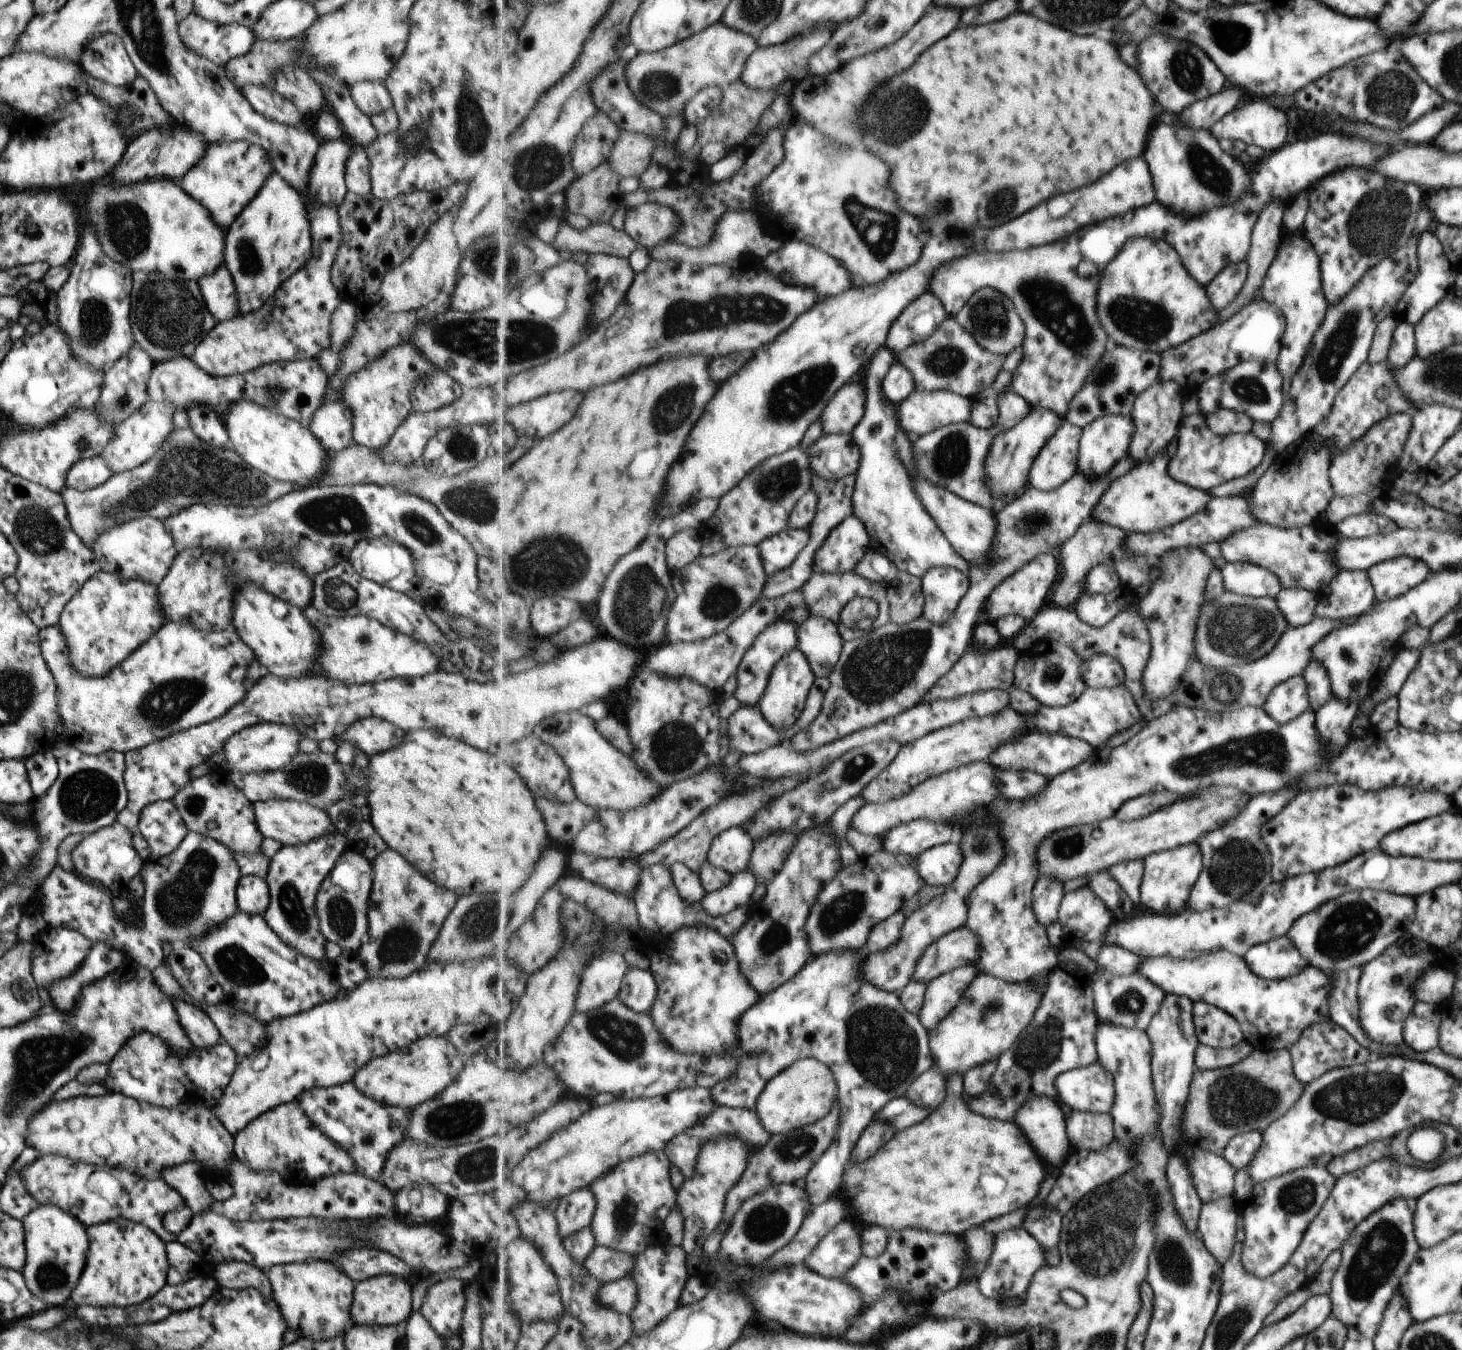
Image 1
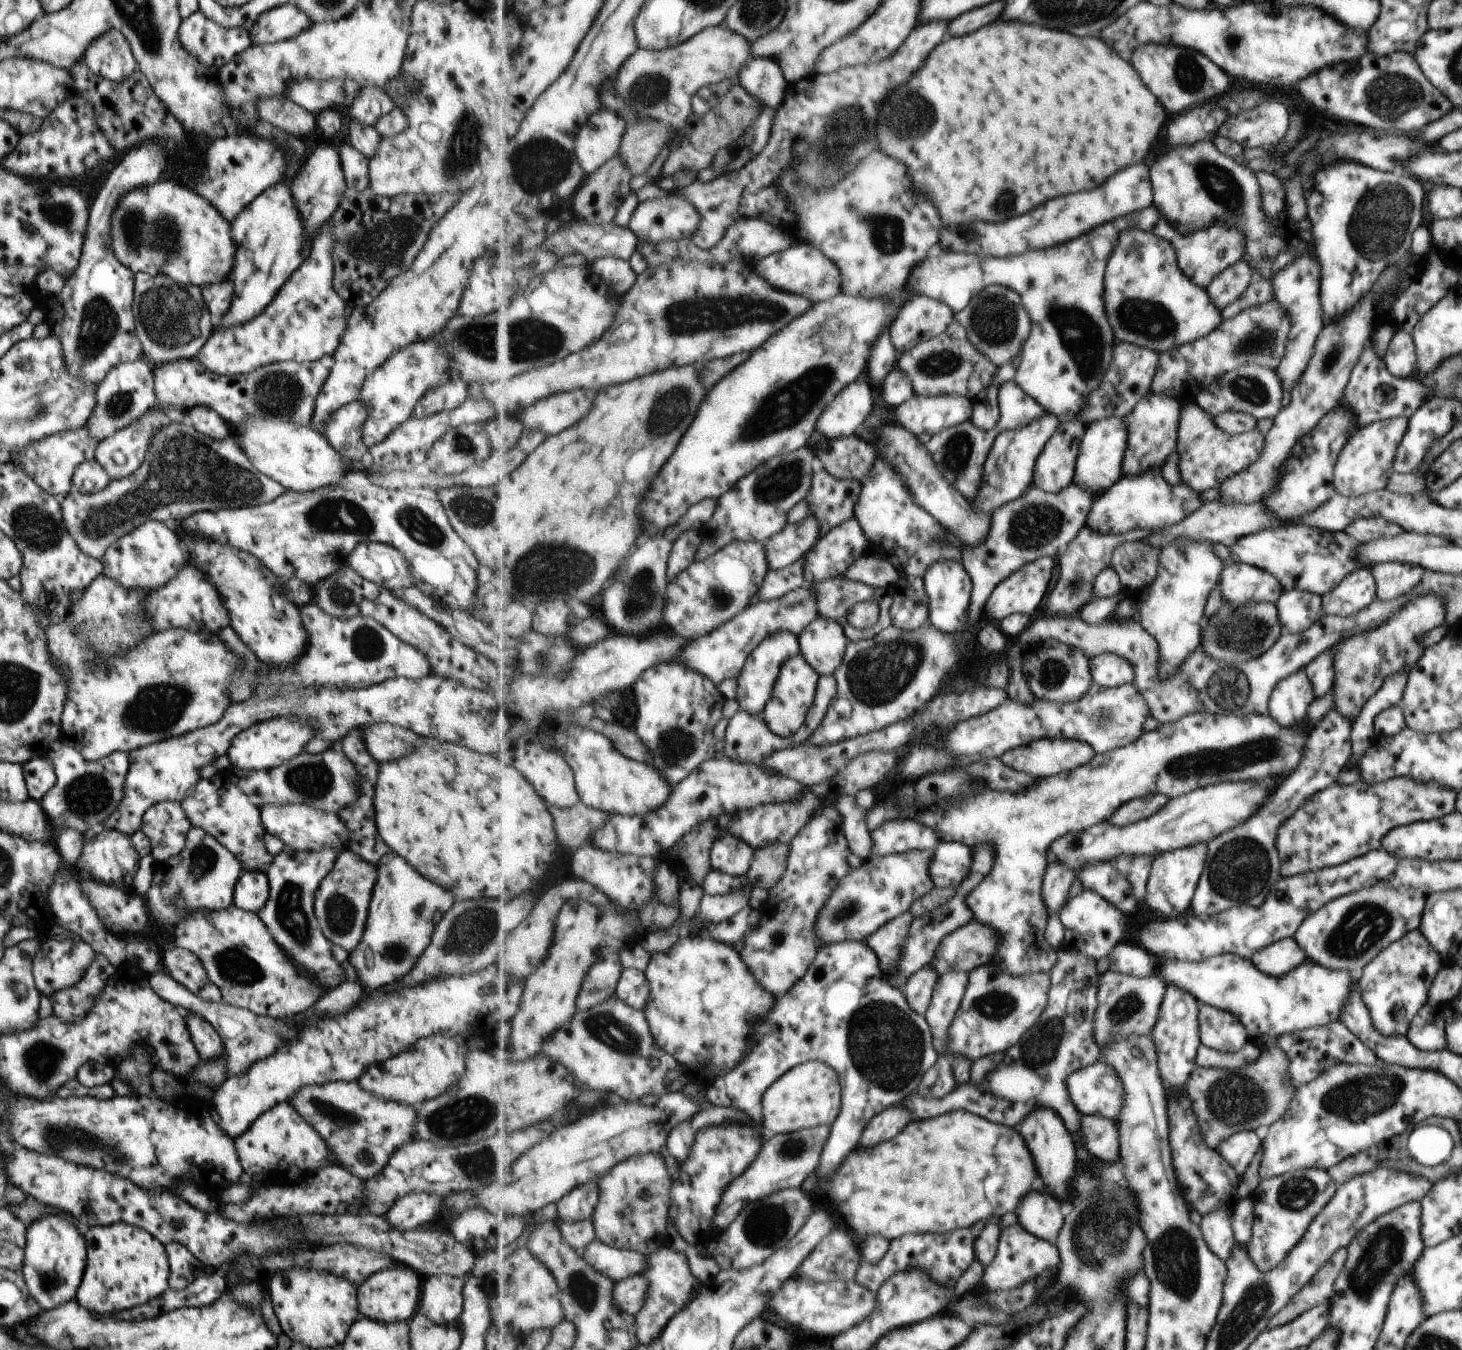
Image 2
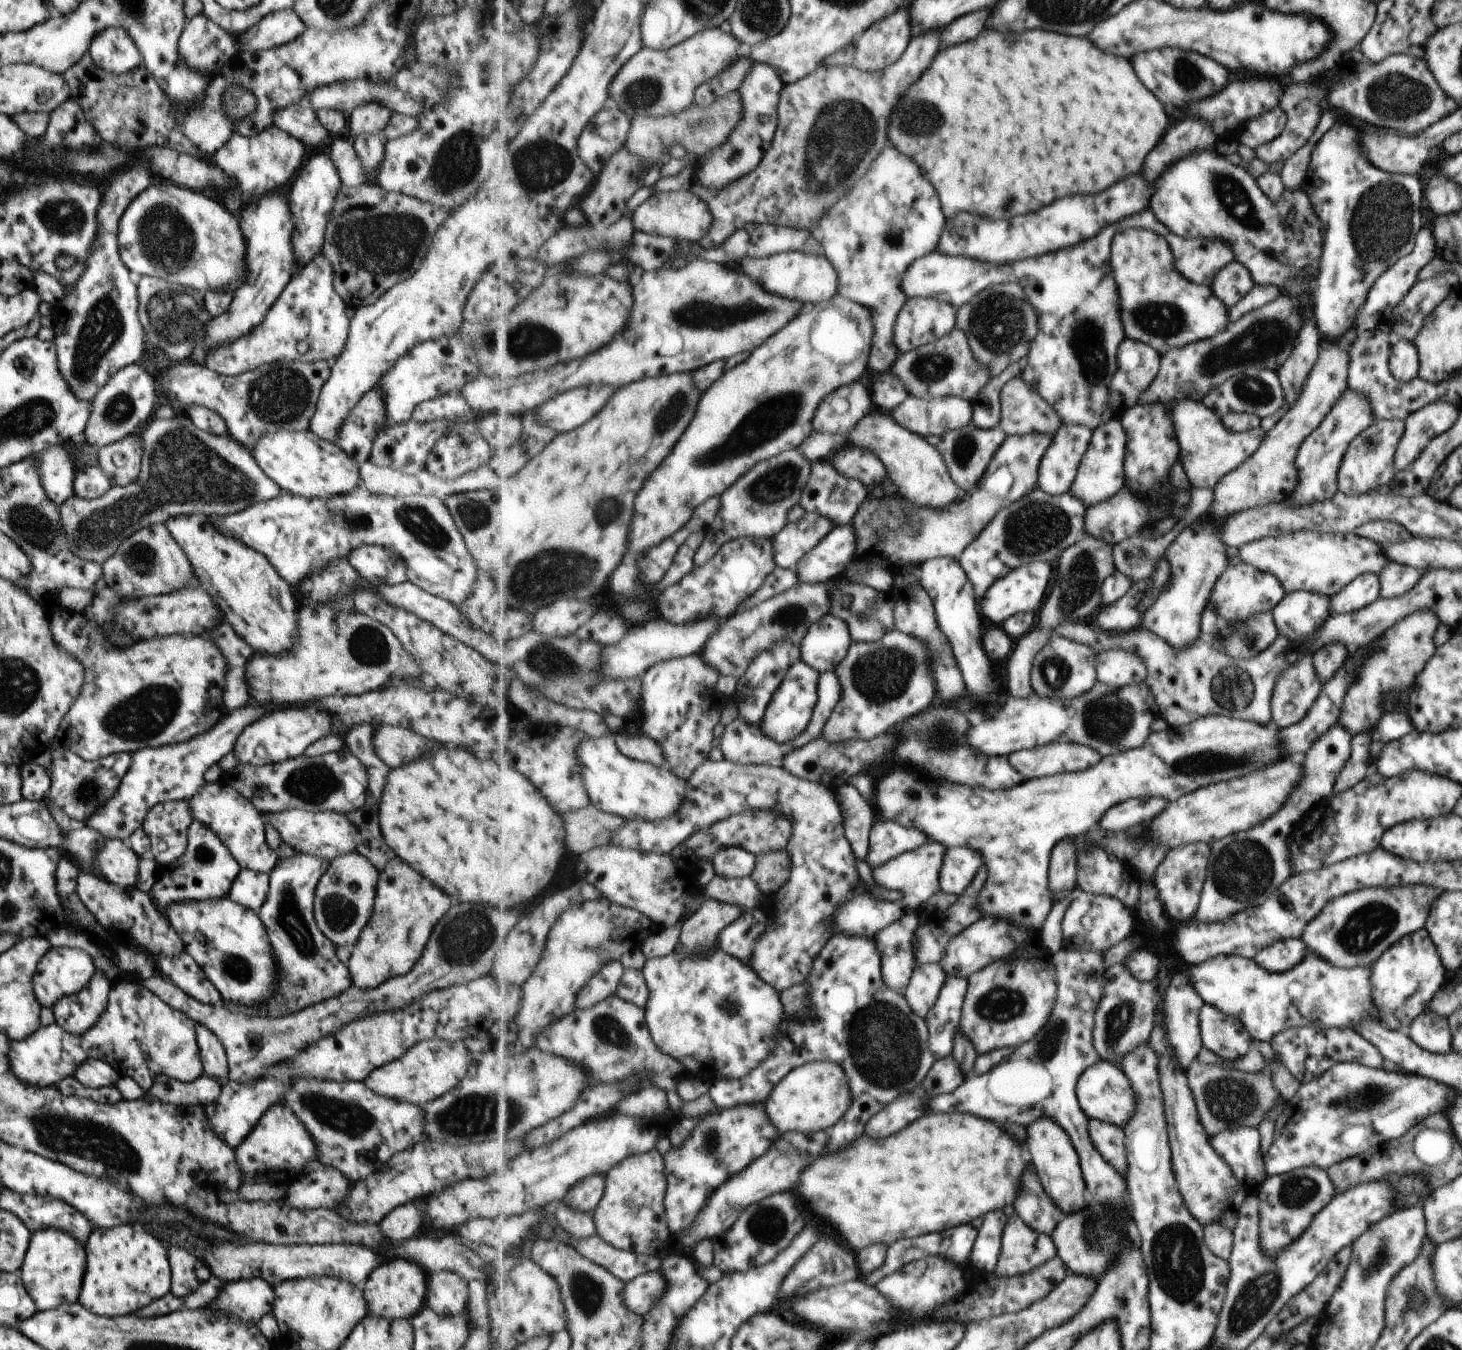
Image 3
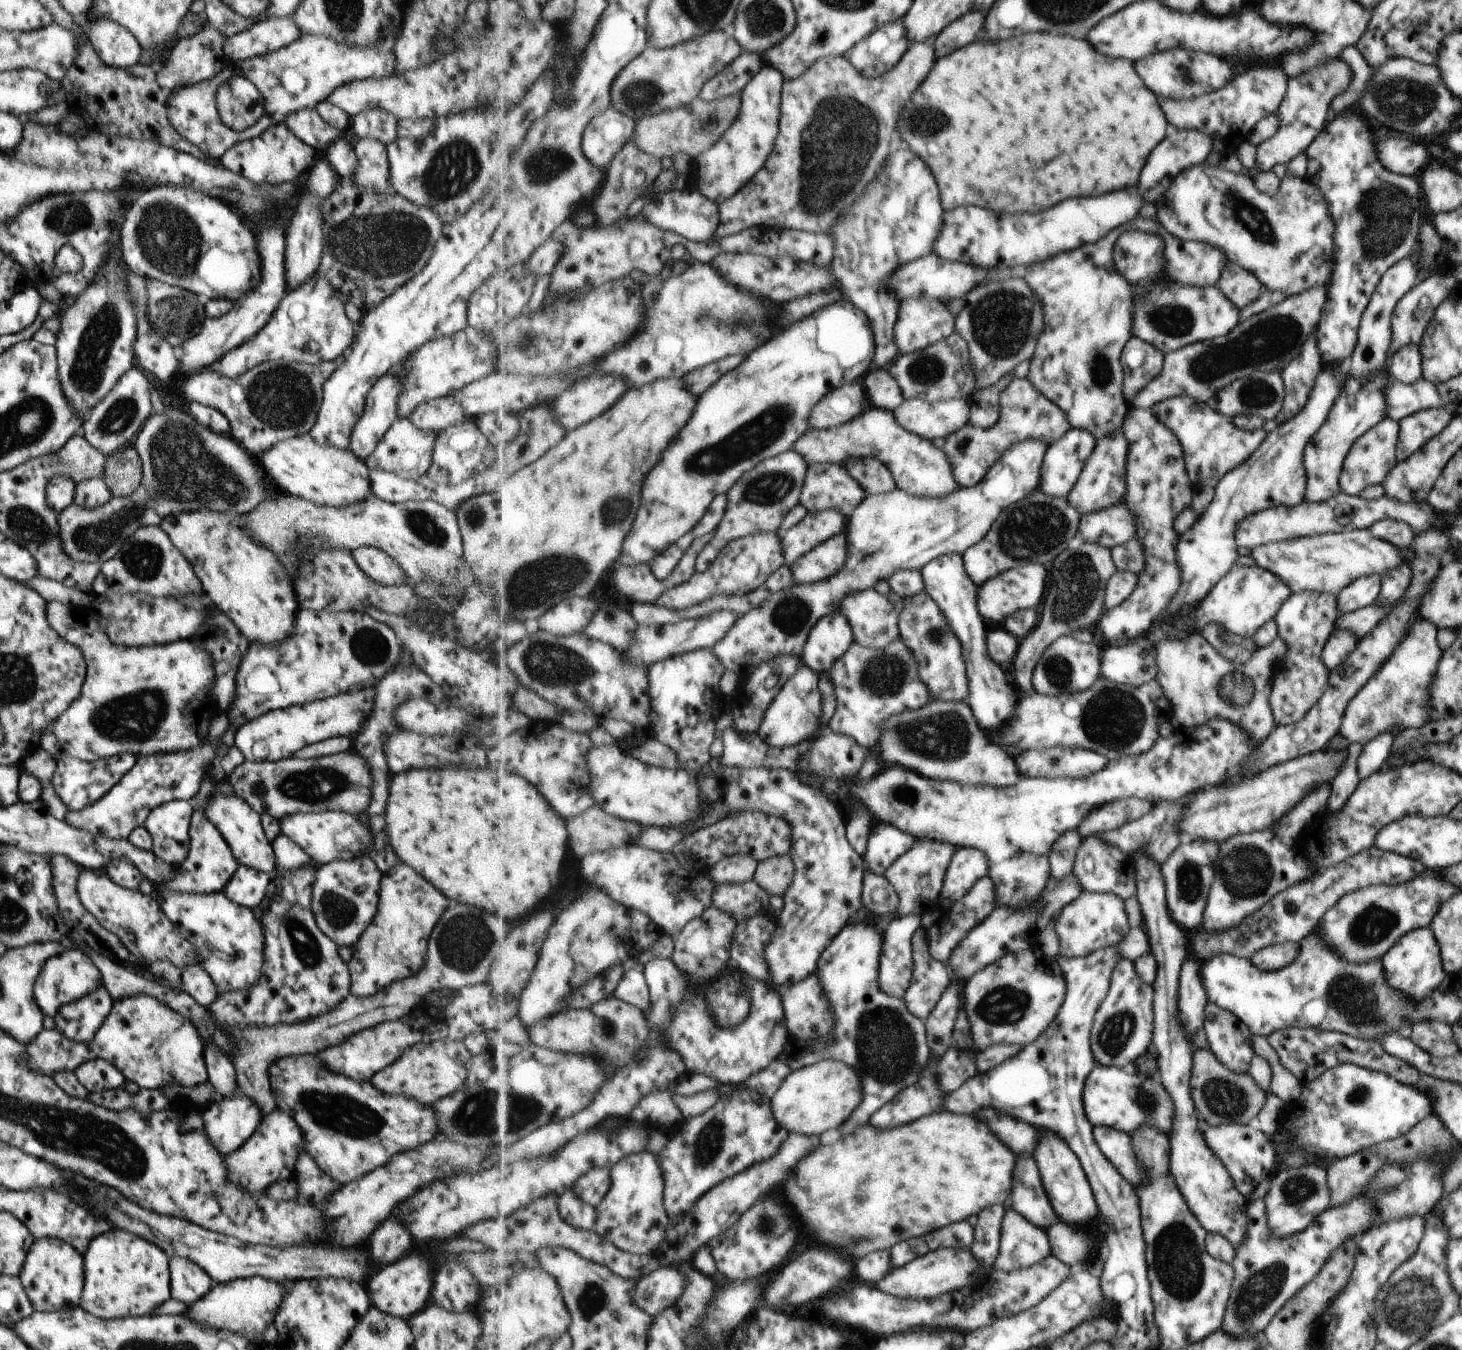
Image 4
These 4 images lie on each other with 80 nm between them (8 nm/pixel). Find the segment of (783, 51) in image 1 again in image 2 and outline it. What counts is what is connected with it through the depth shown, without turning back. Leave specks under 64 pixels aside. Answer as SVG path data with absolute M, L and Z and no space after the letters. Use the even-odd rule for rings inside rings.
M752 57L741 71L739 83L763 106L778 111L788 95L788 81L773 58Z

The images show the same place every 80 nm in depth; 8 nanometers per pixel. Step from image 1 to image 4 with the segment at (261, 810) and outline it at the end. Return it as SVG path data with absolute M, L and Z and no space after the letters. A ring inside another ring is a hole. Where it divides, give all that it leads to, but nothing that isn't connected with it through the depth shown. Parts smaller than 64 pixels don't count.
M325 811L318 813L295 813L278 821L280 832L298 844L313 865L334 860L351 860L360 857L371 844L371 831L357 817L343 811Z

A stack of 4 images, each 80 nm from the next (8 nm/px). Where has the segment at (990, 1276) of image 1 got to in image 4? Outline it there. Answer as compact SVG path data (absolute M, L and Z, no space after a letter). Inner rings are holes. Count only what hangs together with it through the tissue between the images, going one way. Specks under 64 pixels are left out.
M1014 1208L1006 1211L1002 1222L1003 1238L995 1268L1014 1271L1045 1260L1052 1254L1050 1236Z

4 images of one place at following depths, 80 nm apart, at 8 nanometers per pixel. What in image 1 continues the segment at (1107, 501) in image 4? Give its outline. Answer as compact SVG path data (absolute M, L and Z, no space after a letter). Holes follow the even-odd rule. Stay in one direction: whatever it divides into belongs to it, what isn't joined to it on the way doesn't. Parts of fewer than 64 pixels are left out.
M1105 415L1103 418L1094 420L1083 429L1080 440L1078 472L1089 479L1092 477L1107 477L1121 459L1129 456L1130 444L1135 434L1136 424L1131 416Z

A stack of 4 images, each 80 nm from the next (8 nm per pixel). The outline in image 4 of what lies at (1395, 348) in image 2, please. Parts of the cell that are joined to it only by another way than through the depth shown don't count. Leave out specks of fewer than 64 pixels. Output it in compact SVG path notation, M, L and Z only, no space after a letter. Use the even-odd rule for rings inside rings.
M1402 346L1388 365L1389 377L1410 385L1422 378L1421 357L1417 346Z

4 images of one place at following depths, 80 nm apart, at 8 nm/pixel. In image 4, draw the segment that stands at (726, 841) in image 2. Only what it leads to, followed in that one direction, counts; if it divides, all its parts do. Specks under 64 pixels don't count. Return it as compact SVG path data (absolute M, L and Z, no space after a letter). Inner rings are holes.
M736 854L721 857L708 873L716 886L727 883L741 884L753 881L758 868L759 863L751 855Z

